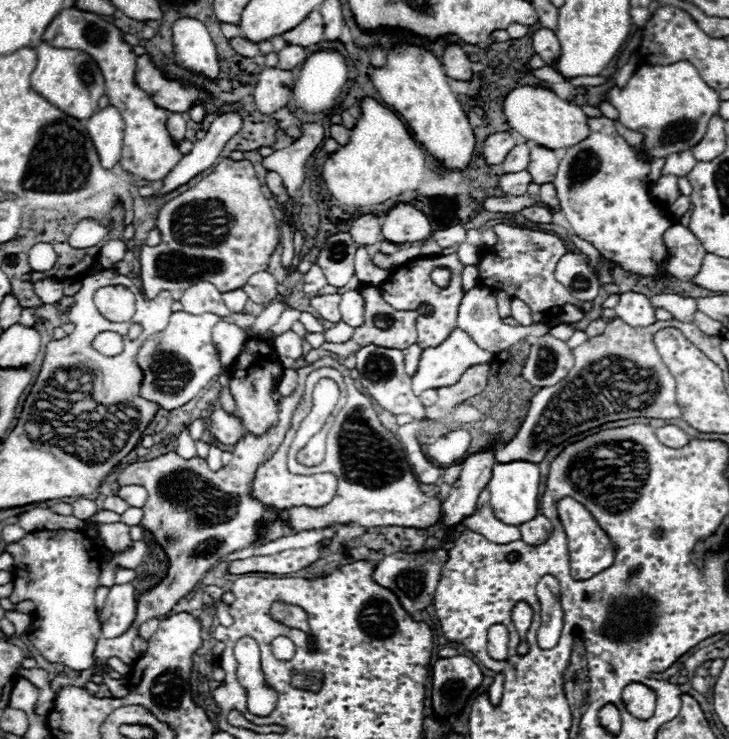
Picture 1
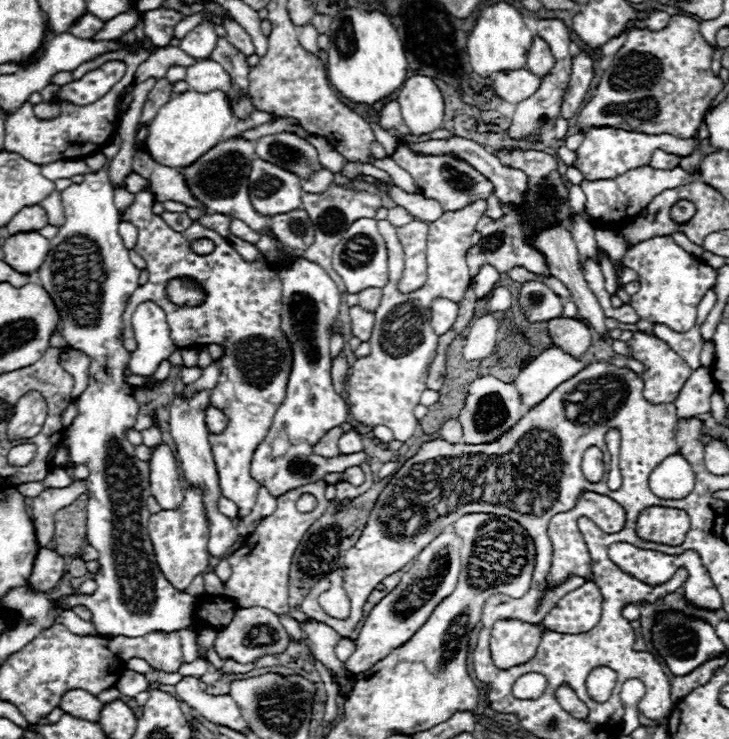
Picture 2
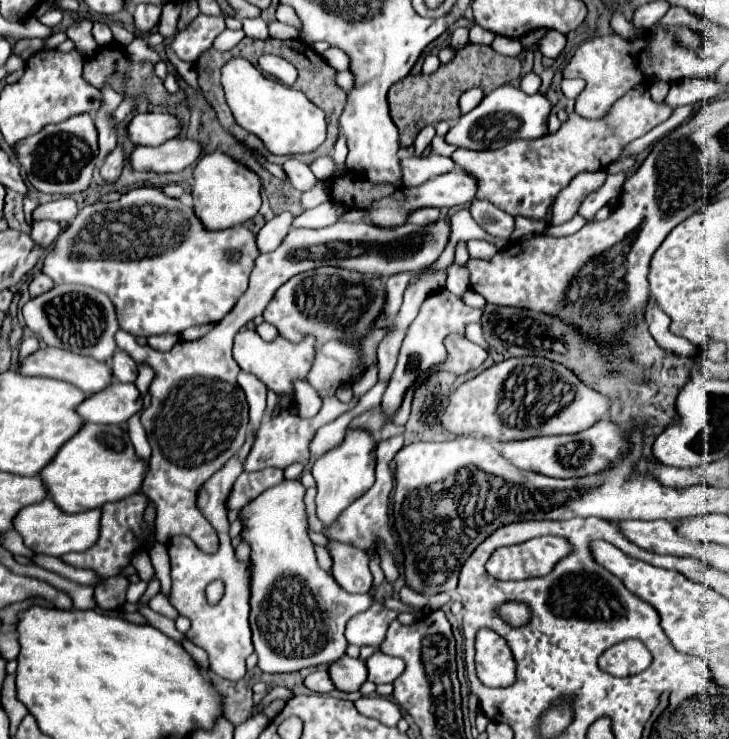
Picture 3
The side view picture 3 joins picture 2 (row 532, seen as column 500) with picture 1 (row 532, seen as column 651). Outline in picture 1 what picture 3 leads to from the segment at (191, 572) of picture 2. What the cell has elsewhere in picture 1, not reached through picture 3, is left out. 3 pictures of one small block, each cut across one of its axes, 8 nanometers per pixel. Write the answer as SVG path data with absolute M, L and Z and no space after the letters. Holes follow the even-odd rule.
M124 522L98 524L98 536L104 540L104 546L108 550L112 550L114 554L124 552L126 548L132 548L132 544L134 544L130 538L130 526L126 526Z

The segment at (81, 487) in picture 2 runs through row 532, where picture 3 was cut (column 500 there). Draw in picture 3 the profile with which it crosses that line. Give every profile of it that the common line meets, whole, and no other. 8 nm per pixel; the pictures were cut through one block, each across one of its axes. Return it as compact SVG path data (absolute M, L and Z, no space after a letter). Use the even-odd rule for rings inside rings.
M496 36L492 42L492 48L505 56L518 56L521 53L522 45L518 39L512 40L512 38L504 38L504 36Z

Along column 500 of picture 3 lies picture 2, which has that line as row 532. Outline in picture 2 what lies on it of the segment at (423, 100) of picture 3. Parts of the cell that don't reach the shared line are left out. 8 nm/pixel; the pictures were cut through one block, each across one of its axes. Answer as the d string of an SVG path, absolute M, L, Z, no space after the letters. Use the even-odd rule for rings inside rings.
M82 494L76 502L62 508L54 516L54 542L56 552L60 556L74 556L84 548L86 540L86 494Z

